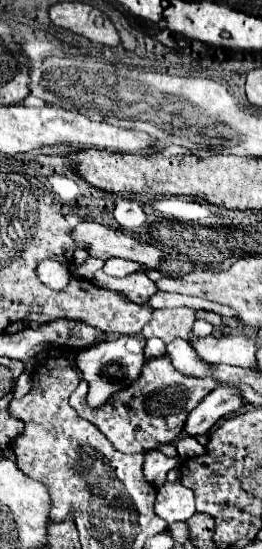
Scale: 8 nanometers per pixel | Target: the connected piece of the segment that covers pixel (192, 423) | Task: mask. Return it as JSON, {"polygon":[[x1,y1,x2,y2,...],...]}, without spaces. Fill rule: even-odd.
{"polygon":[[218,385,188,415,184,431,188,435,206,435,220,419,224,419,226,415,232,415,232,413,240,411,242,405,244,405,244,401,240,401,240,395,238,395,236,389,226,387,226,385]]}

